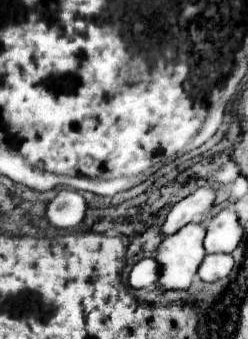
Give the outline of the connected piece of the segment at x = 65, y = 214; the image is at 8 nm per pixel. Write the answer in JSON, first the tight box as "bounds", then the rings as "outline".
{"bounds":[48,190,86,230],"outline":[[[60,190],[60,194],[48,204],[48,220],[62,230],[78,228],[86,218],[86,200],[76,190]]]}

